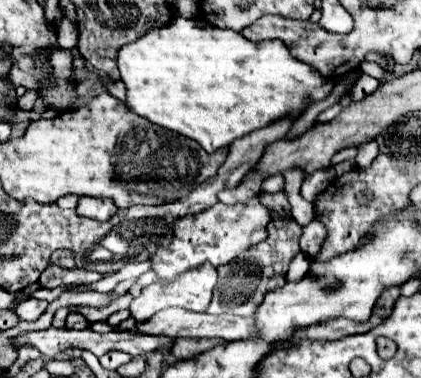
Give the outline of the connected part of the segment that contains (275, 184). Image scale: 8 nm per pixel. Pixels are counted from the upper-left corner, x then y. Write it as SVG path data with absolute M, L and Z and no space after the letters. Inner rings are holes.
M281 174L266 177L262 183L262 191L266 193L278 193L282 189L284 189L284 179Z

